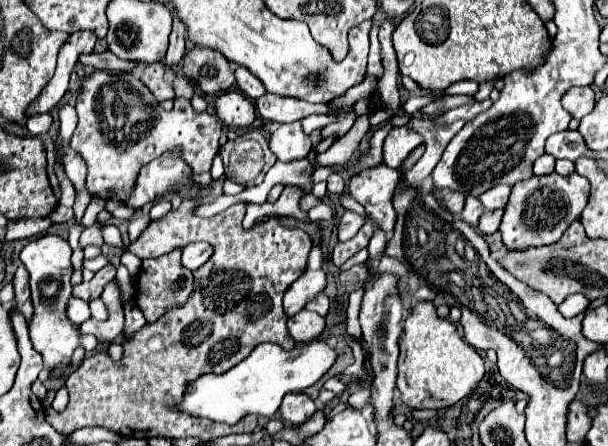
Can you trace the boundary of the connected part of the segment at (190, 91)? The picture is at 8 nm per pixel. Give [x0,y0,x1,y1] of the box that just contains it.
[174,76,194,100]

